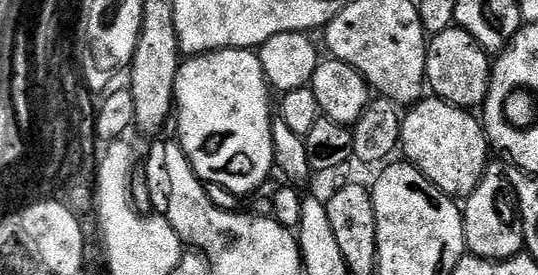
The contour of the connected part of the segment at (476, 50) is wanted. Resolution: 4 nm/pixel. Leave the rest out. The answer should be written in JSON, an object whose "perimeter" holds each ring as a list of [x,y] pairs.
{"perimeter":[[[456,25],[445,29],[445,33],[430,36],[425,83],[434,98],[455,107],[479,109],[487,100],[487,91],[491,87],[492,66],[492,60],[488,52],[483,50],[483,46],[469,32]]]}

